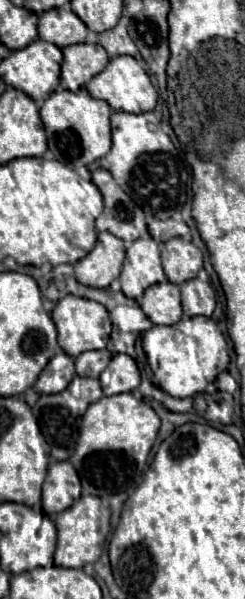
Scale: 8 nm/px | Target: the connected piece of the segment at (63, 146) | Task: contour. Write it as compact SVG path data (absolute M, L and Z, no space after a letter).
M80 88L78 92L52 92L40 108L40 116L48 136L48 150L54 154L58 162L64 162L70 168L88 166L94 160L106 156L110 150L110 114L110 104L92 98L86 88Z

